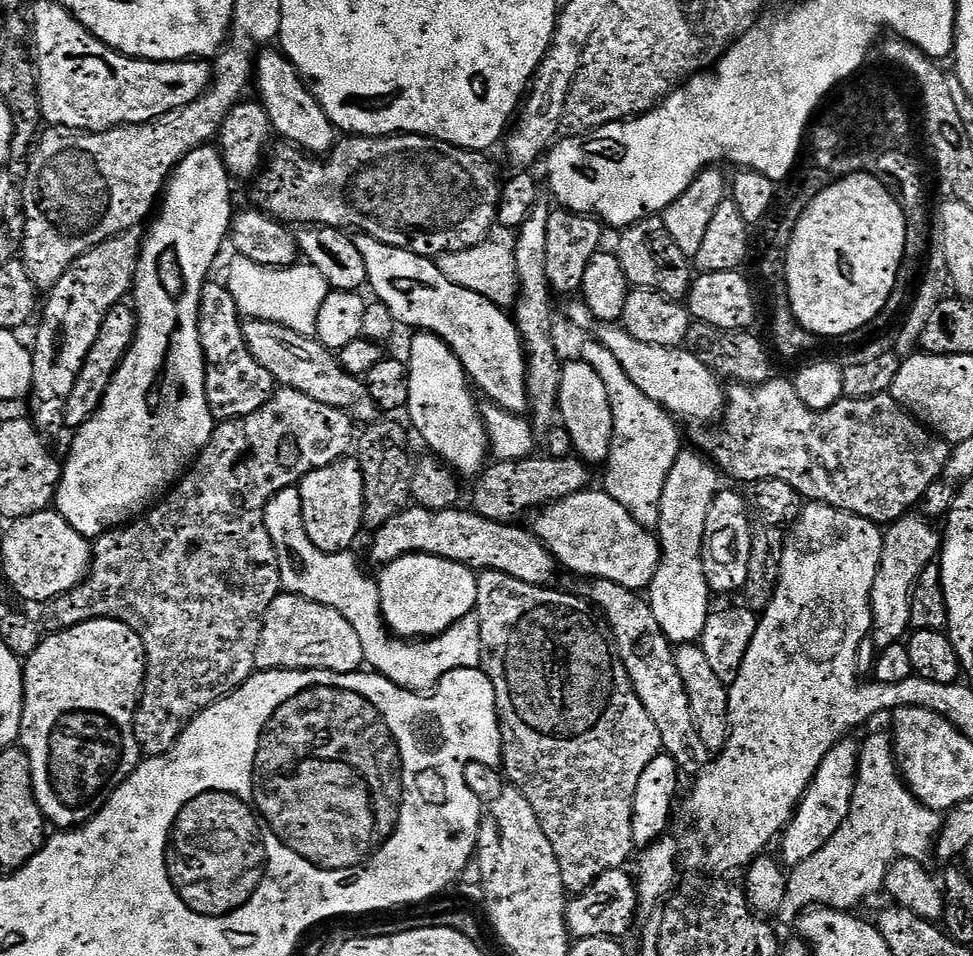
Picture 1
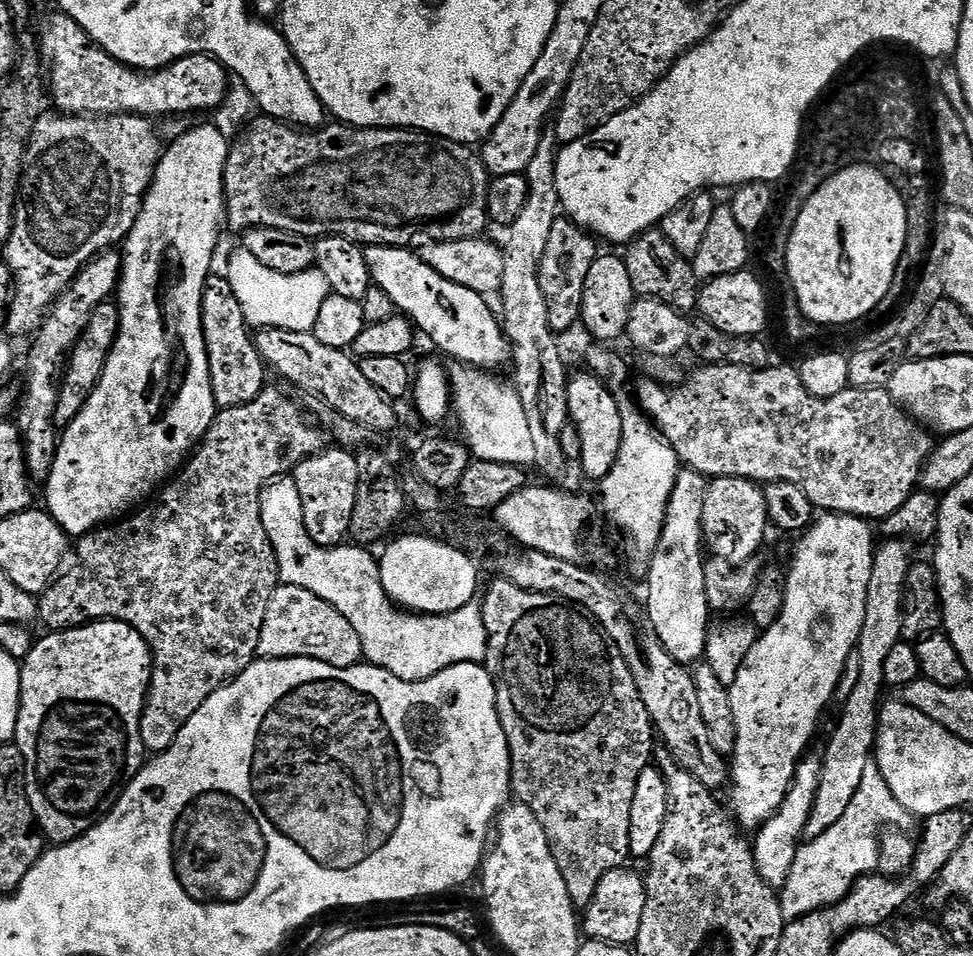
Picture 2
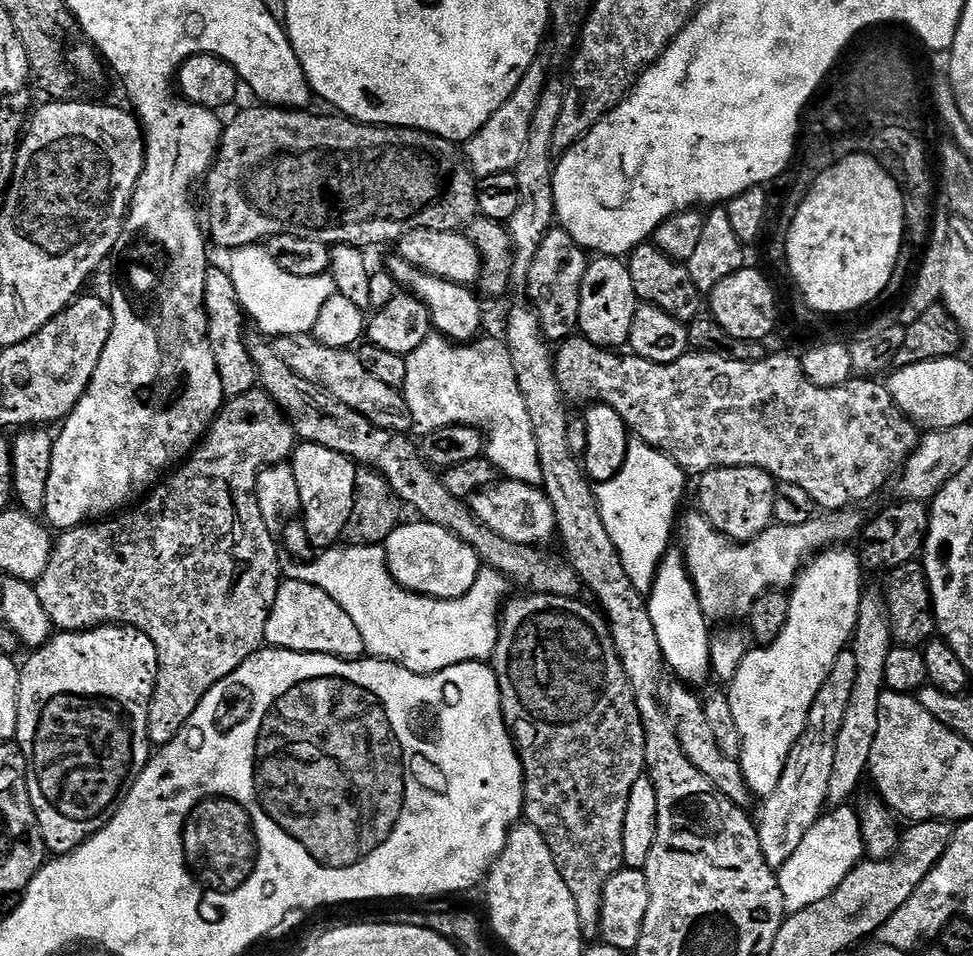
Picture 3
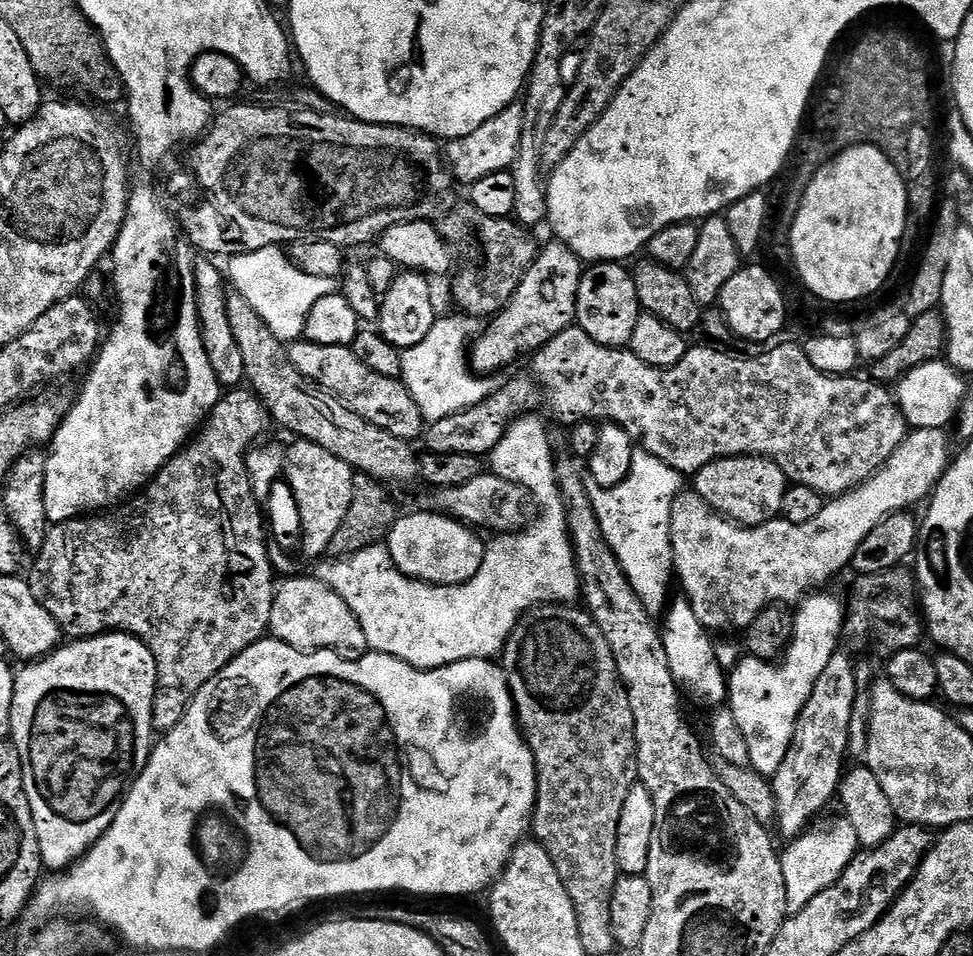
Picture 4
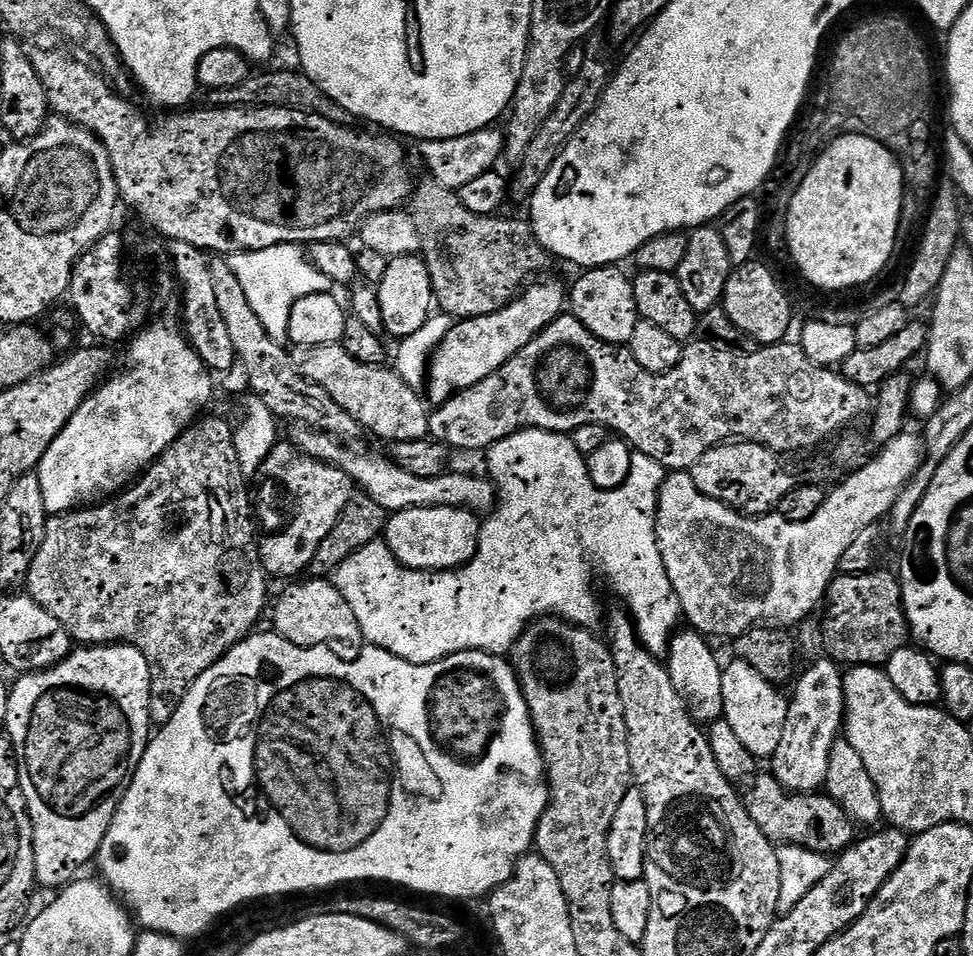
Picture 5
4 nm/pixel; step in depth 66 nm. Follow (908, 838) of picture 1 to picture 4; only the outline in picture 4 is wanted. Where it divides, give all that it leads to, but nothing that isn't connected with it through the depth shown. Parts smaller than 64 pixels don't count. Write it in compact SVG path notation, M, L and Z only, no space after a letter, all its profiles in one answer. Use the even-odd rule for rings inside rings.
M843 818L832 820L829 824L824 824L821 828L805 831L789 843L788 849L780 852L782 862L782 878L786 886L786 906L789 913L802 910L810 898L822 894L846 870L846 866L855 858L860 843L858 834L854 834L854 826Z

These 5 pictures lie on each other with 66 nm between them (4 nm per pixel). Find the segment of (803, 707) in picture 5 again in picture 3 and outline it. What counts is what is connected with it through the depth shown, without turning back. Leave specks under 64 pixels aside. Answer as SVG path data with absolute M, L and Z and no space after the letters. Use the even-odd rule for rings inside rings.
M847 648L834 662L830 677L826 678L814 700L814 705L811 706L810 714L807 716L807 728L790 752L778 788L774 794L765 797L765 806L760 820L758 816L757 828L763 857L773 870L779 870L790 860L810 827L823 815L829 796L830 777L834 770L838 733L842 728L851 691L854 690L856 674L854 654Z

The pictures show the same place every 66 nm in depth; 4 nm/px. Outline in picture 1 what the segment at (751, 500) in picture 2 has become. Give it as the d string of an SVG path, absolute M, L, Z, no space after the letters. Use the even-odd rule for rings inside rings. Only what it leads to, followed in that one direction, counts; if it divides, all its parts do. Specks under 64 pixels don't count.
M720 490L710 504L706 518L704 540L705 574L713 593L736 592L743 589L746 582L747 567L750 566L751 548L753 546L754 527L748 517L750 504L744 501L740 492L725 492Z

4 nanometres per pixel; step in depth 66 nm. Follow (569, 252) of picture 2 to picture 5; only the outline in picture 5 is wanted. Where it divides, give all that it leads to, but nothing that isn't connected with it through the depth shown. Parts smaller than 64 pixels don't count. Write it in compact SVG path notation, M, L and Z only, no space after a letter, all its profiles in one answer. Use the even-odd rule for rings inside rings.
M543 280L525 288L516 299L494 314L453 323L428 366L426 396L433 405L445 404L451 396L482 382L482 378L490 378L490 374L506 366L510 358L522 351L535 336L542 334L546 326L565 315L570 300L566 284L564 288L560 280Z

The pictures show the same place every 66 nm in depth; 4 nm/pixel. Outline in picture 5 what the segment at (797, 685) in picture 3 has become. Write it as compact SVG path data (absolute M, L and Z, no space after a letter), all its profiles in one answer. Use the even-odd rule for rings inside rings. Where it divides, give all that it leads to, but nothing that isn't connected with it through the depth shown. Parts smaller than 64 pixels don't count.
M733 659L733 664L723 669L722 702L723 719L734 726L734 734L746 745L746 750L757 758L771 758L782 739L785 729L789 697L783 696L781 689L771 684L744 659Z

